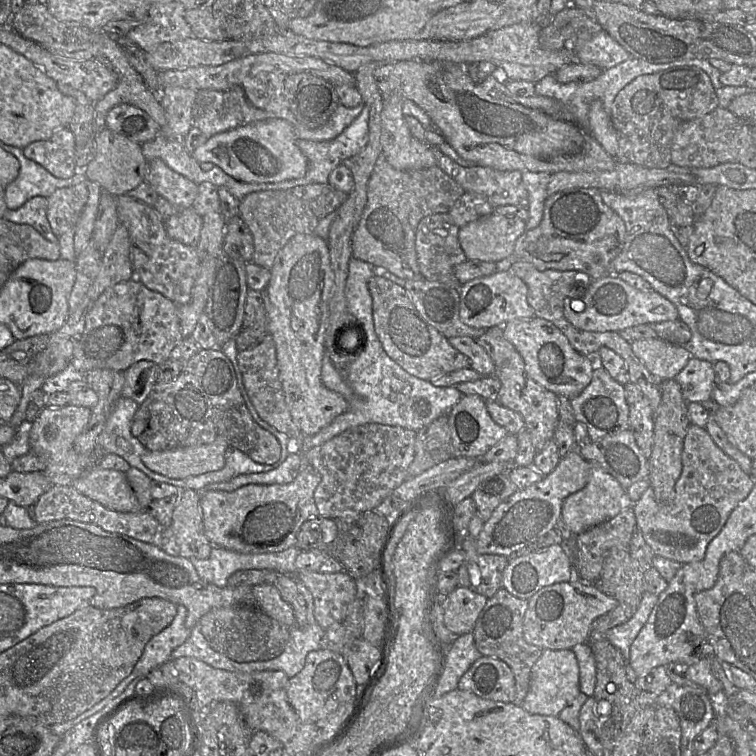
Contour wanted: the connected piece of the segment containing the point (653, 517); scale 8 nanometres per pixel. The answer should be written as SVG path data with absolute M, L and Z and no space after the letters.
M691 424L684 438L682 472L675 484L675 496L668 504L659 503L649 486L632 506L637 529L651 547L655 556L661 556L681 564L703 559L710 541L721 531L733 509L743 501L753 488L755 479L744 473L739 464L726 455L713 441L705 428Z

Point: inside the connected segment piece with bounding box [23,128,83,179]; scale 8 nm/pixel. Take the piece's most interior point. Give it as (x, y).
(57, 154)

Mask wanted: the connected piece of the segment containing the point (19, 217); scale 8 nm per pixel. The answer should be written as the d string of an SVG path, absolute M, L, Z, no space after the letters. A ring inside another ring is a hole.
M42 196L33 197L18 209L8 209L3 218L17 224L30 225L47 240L59 244L59 237L53 233L47 219L47 198Z

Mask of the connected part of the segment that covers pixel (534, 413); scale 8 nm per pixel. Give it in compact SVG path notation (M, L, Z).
M518 351L513 353L505 365L496 368L495 376L500 381L497 402L522 416L534 448L537 452L541 451L550 440L553 440L555 429L560 422L558 396L530 377Z

